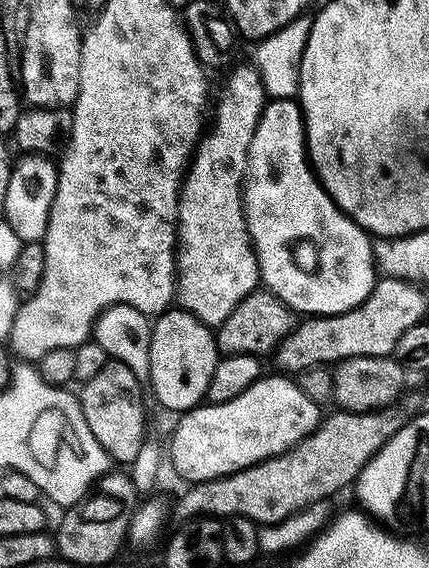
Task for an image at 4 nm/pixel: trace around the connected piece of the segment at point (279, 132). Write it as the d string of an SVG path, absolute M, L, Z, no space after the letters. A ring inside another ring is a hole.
M268 98L263 105L253 141L249 143L243 211L247 215L247 228L259 262L262 286L272 291L292 311L304 311L302 314L307 317L340 315L361 305L375 288L377 264L372 236L331 200L319 182L304 142L302 109L294 98Z

